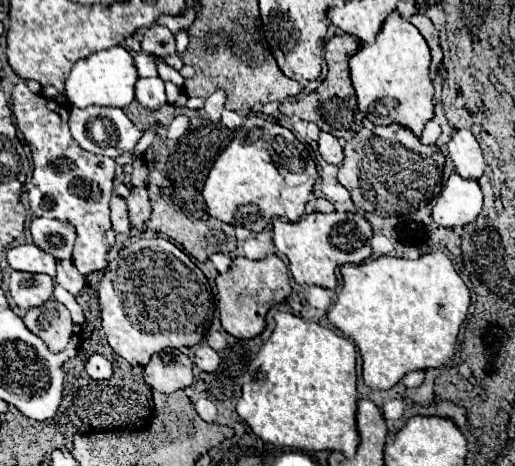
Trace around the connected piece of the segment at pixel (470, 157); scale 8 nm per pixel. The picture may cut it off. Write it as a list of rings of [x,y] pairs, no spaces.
[[[468,129],[454,133],[454,137],[448,143],[448,155],[456,167],[456,173],[462,179],[478,181],[482,177],[486,161],[476,137]]]

